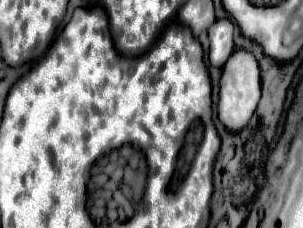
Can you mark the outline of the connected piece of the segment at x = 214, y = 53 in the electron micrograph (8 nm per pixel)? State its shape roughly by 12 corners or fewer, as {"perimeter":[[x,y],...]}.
{"perimeter":[[218,20],[210,30],[208,60],[224,68],[234,52],[234,26]]}

